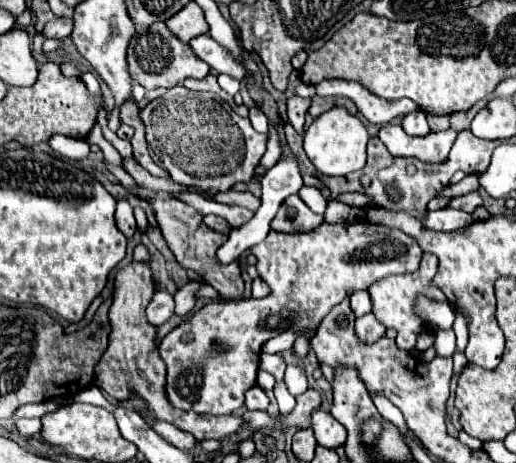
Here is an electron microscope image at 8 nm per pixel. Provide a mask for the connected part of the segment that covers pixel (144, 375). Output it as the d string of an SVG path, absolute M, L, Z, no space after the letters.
M132 261L126 267L118 269L118 273L114 277L114 299L112 299L112 307L108 313L110 325L112 325L110 345L108 345L106 353L102 355L100 363L96 365L94 385L104 389L108 395L112 395L118 401L128 399L130 391L136 391L140 397L146 399L148 409L154 415L154 419L162 419L162 421L168 421L184 431L190 431L200 441L232 437L234 433L238 433L238 429L242 429L242 425L246 425L246 421L242 421L242 417L196 415L196 413L188 413L188 411L178 411L168 403L168 399L164 395L166 365L162 363L156 343L154 343L156 329L144 317L144 309L150 303L154 293L156 293L156 281L152 277L150 265L146 261Z

